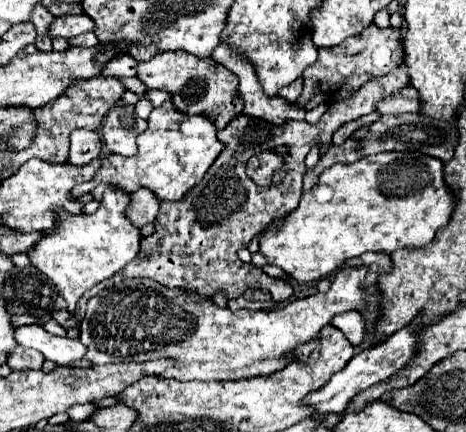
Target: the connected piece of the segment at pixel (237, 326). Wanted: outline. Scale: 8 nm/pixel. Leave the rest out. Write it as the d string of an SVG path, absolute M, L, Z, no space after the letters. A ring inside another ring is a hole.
M345 267L337 273L327 293L315 293L311 297L303 297L287 303L285 307L273 309L237 309L217 307L211 299L201 297L195 291L169 289L151 279L125 279L109 289L103 289L99 295L89 299L87 315L79 325L79 339L87 345L87 357L95 365L105 363L121 363L121 361L147 361L159 357L171 357L177 361L175 367L163 373L163 379L179 379L179 381L237 381L255 375L269 375L287 365L287 355L291 355L299 345L317 341L317 335L323 327L331 325L335 315L347 311L363 311L367 293L363 289L363 279L367 275L367 267Z

